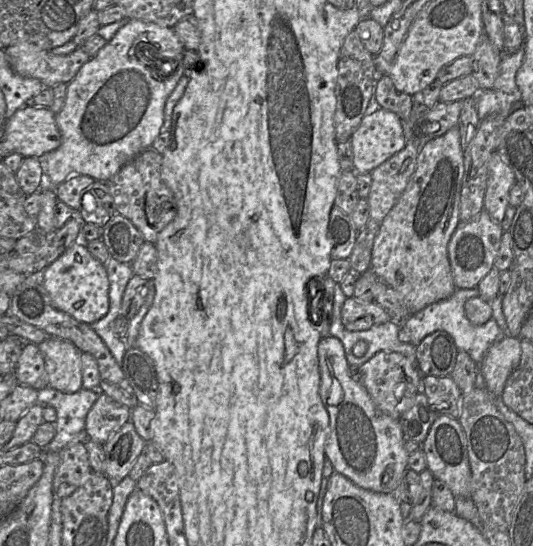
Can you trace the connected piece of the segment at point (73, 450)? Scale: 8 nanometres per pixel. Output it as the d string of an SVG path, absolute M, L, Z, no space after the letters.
M83 442L74 443L60 452L53 477L53 493L60 499L70 496L89 478L92 469Z

